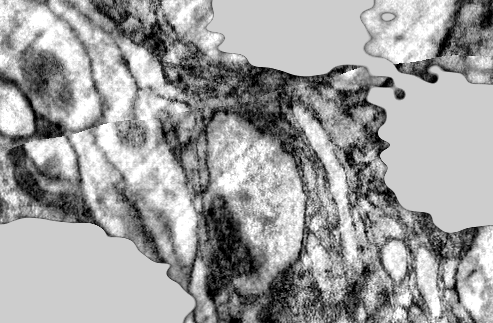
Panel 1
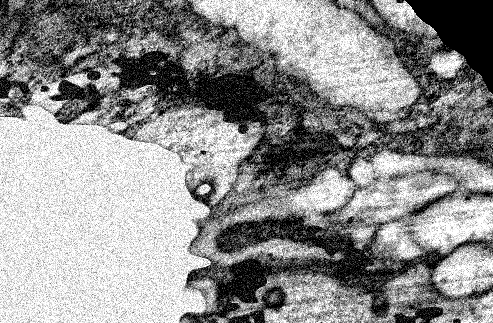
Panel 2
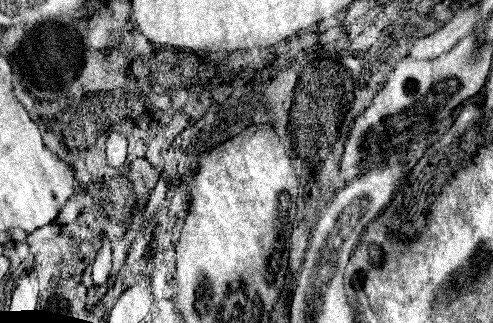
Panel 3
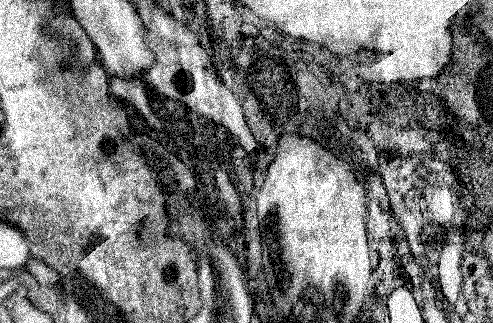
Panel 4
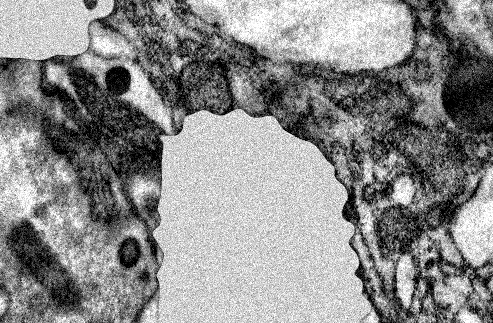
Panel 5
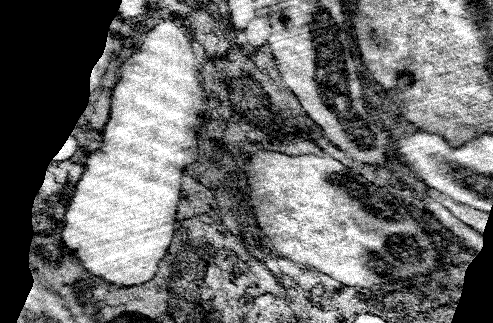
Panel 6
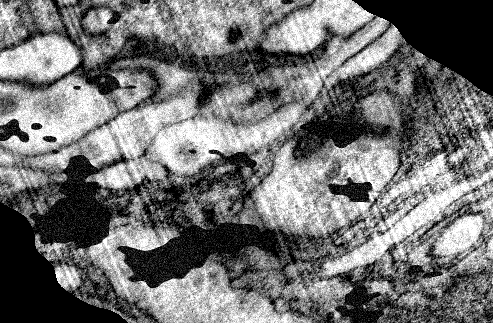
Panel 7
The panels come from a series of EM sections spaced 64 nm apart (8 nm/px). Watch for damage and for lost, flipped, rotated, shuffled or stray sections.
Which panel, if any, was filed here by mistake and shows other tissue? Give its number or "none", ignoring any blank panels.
none

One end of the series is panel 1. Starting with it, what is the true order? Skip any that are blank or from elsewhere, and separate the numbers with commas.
1, 7, 2, 6, 4, 5, 3

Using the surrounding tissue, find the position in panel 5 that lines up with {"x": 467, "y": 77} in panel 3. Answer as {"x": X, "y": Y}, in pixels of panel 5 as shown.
{"x": 62, "y": 63}

